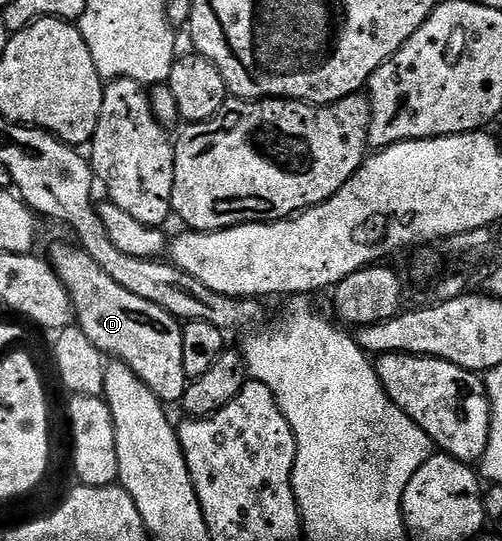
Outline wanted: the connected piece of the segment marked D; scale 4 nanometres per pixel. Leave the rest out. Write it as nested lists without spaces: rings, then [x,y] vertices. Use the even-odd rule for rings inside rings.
[[[75,248],[76,250],[56,250],[50,255],[50,261],[56,274],[62,280],[62,284],[68,289],[68,294],[72,297],[72,309],[74,311],[75,325],[82,328],[82,332],[86,332],[86,336],[90,336],[90,340],[94,340],[94,344],[106,356],[111,356],[113,359],[124,362],[131,368],[137,376],[146,384],[146,388],[150,388],[150,392],[154,392],[160,397],[160,401],[165,404],[183,403],[184,393],[190,385],[190,380],[186,376],[186,368],[182,368],[182,326],[181,323],[174,317],[170,316],[170,312],[166,312],[162,308],[158,308],[158,304],[150,304],[150,300],[142,300],[142,296],[134,296],[134,292],[126,292],[126,288],[122,288],[122,284],[114,284],[114,280],[110,276],[106,276],[106,272],[102,272],[102,268],[98,268],[98,263],[92,259],[83,248]]]

